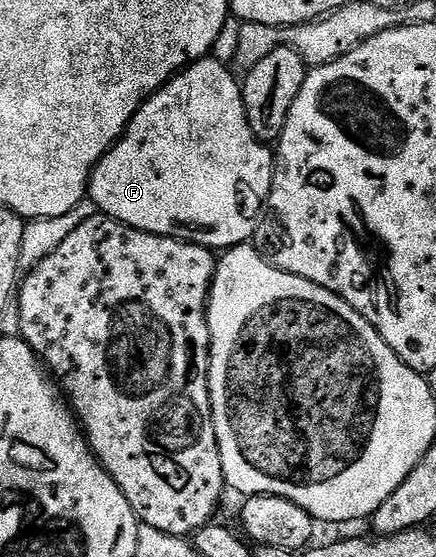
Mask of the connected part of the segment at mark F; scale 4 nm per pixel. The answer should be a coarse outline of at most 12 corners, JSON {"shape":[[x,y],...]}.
{"shape":[[212,58],[141,103],[89,178],[98,213],[228,250],[275,152]]}

